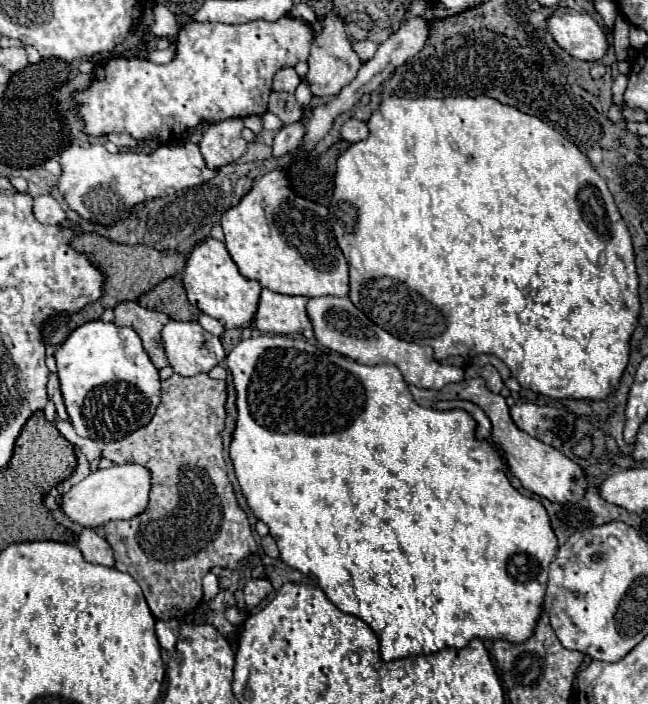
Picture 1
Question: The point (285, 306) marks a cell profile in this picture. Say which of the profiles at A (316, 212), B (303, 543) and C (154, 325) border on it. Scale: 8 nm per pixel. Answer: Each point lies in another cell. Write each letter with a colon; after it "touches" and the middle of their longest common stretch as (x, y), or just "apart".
A: touches (285, 294)
B: touches (278, 334)
C: apart

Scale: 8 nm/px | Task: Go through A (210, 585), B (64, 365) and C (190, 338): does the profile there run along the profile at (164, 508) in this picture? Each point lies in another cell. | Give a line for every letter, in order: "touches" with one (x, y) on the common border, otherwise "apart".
A: touches (202, 584)
B: touches (144, 424)
C: touches (189, 376)

